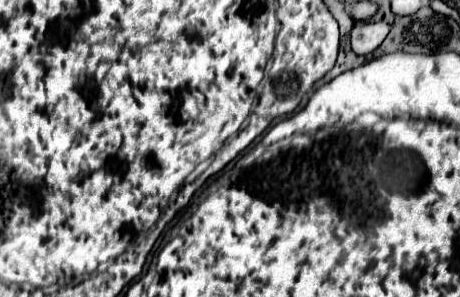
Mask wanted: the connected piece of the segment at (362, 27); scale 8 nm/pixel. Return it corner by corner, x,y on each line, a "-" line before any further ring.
387,22
355,24
351,30
351,48
357,56
367,56
381,46
387,34
389,34

